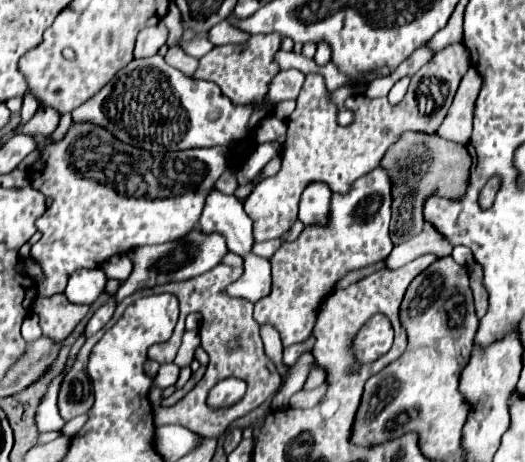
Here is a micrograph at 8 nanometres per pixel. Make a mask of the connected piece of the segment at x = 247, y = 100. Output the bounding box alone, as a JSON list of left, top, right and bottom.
[193,34,281,166]

